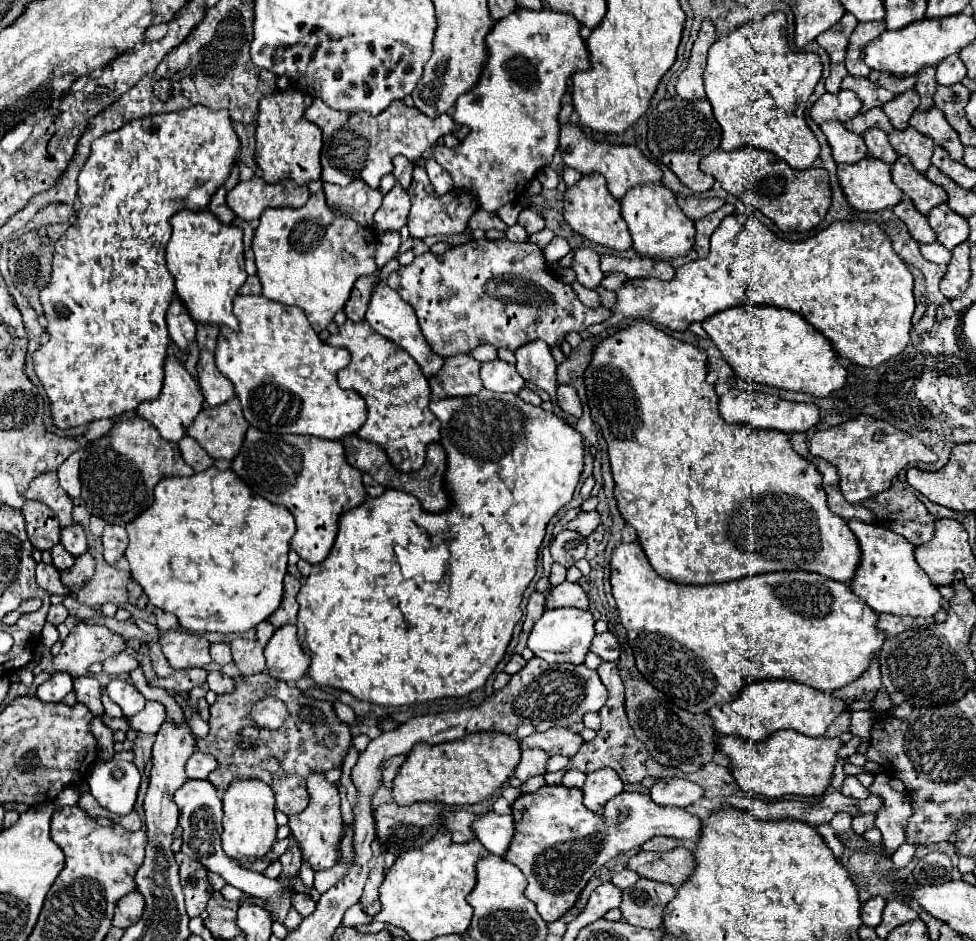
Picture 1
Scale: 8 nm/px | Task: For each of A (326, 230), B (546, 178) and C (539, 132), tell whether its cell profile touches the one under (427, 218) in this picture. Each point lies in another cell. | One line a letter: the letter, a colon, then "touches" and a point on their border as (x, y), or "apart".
A: apart
B: apart
C: touches (470, 193)

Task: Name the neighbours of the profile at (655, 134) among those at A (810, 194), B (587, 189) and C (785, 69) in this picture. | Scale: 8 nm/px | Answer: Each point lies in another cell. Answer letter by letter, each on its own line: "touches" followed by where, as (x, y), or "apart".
A: touches (702, 158)
B: apart
C: touches (716, 120)

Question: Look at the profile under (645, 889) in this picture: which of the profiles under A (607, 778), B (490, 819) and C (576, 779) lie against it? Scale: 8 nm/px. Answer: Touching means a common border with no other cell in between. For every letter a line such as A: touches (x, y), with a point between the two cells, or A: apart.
A: apart
B: apart
C: apart

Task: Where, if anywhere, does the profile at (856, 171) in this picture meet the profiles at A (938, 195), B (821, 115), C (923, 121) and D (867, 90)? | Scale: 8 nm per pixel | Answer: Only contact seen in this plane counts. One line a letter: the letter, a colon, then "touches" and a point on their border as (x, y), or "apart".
A: touches (894, 182)
B: apart
C: apart
D: apart

